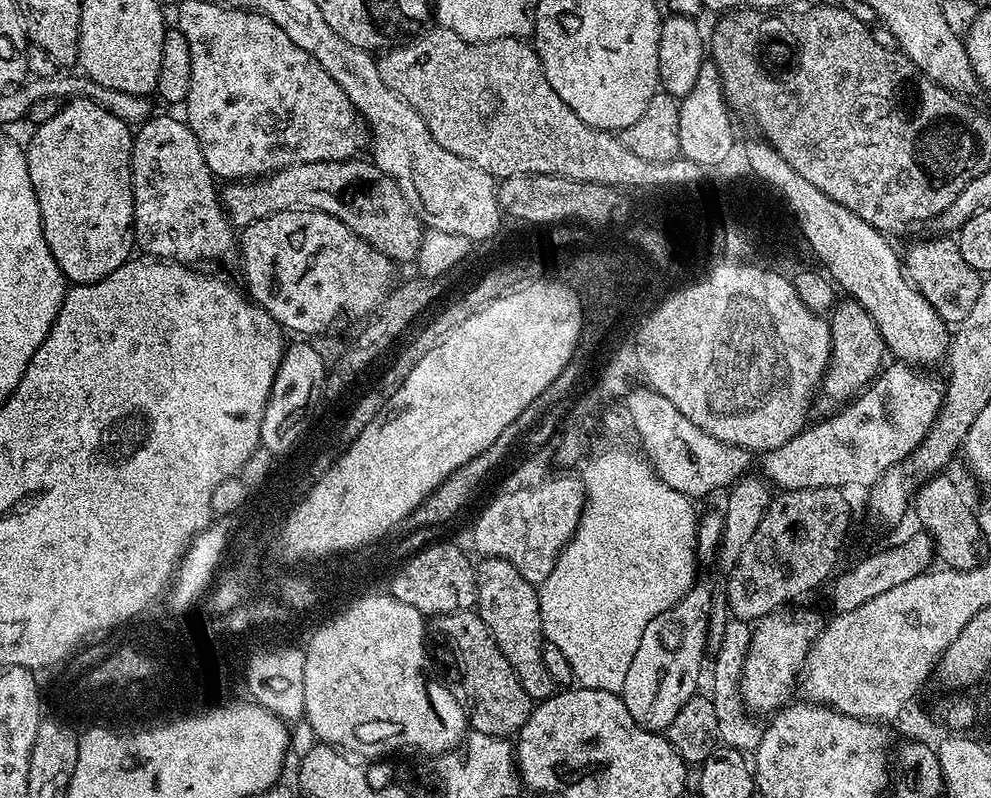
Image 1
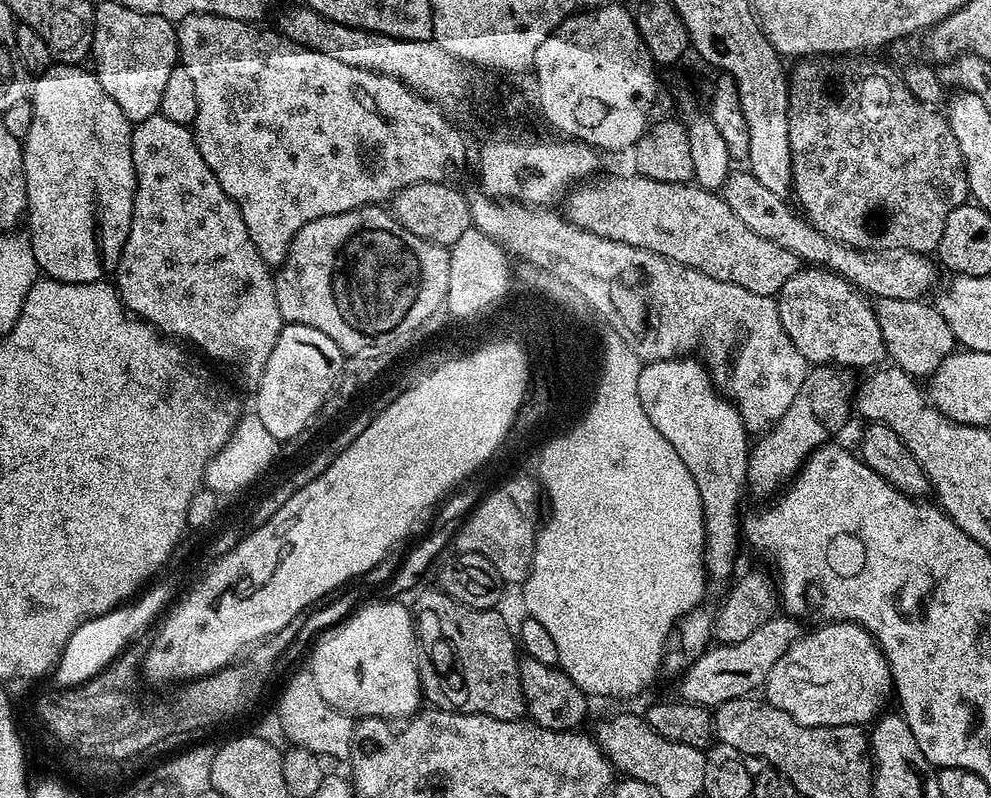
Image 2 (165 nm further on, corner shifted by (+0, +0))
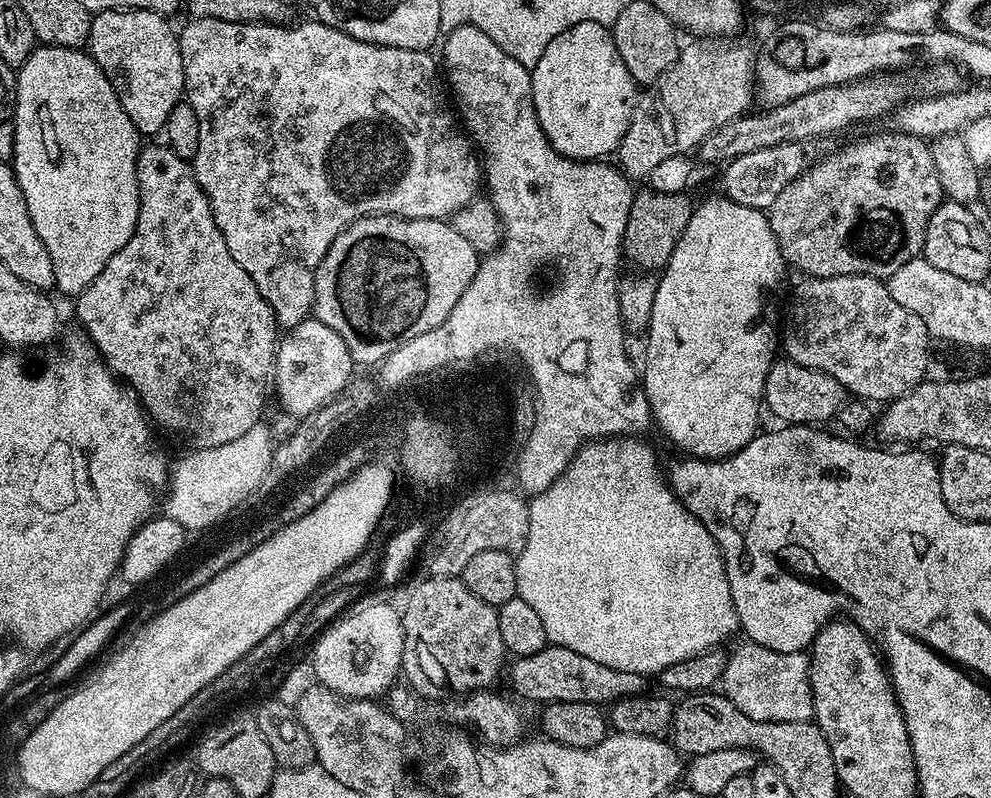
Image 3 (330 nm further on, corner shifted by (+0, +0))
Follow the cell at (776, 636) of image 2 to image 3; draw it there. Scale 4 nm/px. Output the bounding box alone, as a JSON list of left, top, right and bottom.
[506,644,650,706]

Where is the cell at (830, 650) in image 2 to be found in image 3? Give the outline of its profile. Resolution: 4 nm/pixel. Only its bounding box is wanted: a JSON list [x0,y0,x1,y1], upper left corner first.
[722,642,812,722]

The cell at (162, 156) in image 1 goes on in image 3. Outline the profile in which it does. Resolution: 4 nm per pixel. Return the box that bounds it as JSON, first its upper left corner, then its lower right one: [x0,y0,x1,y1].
[75,143,278,448]

